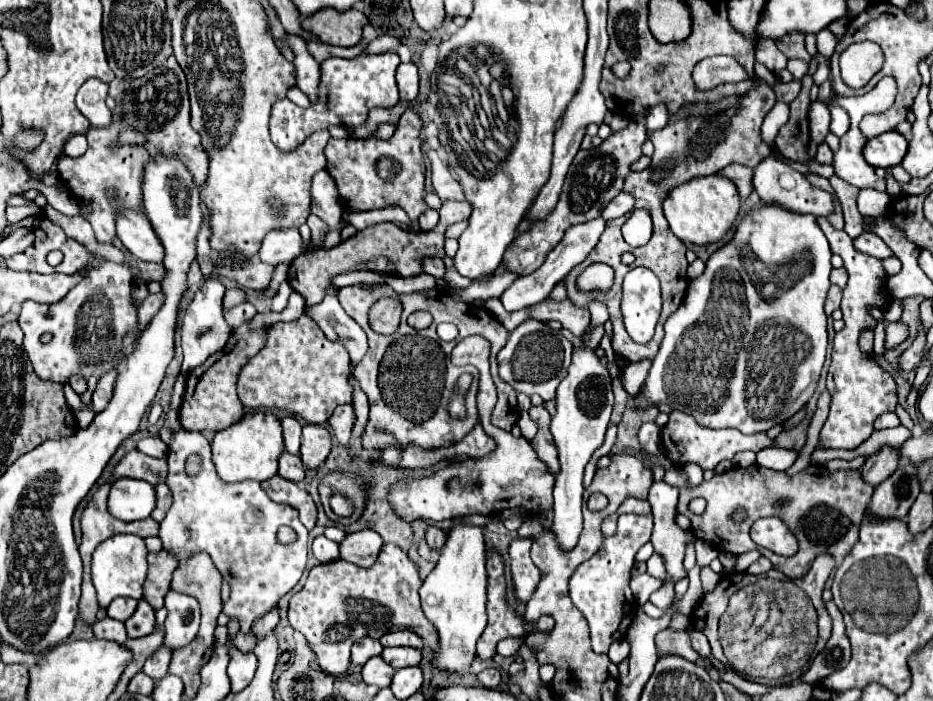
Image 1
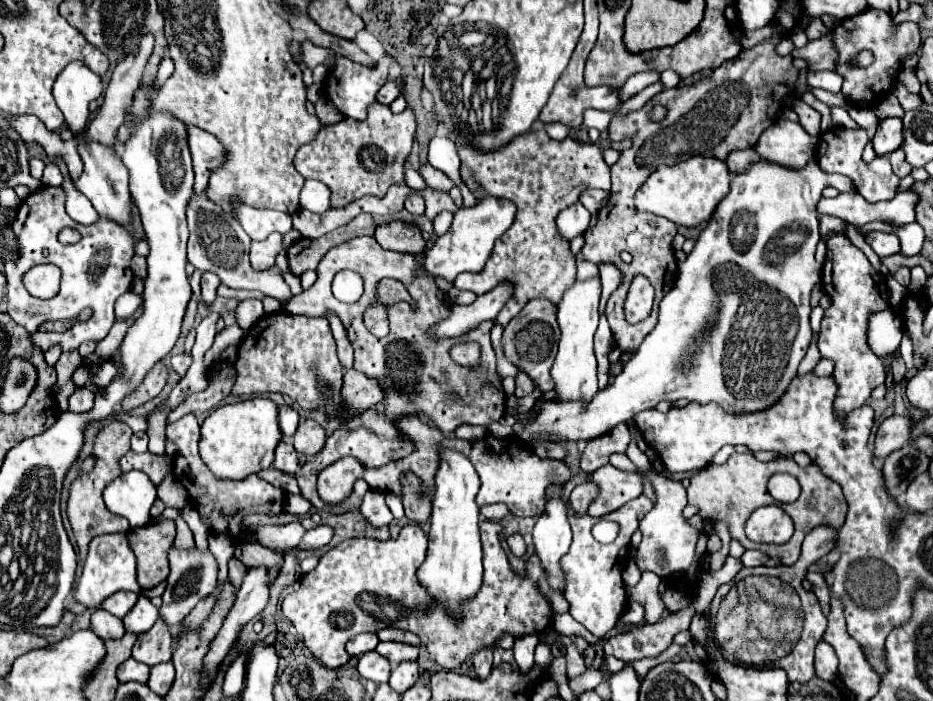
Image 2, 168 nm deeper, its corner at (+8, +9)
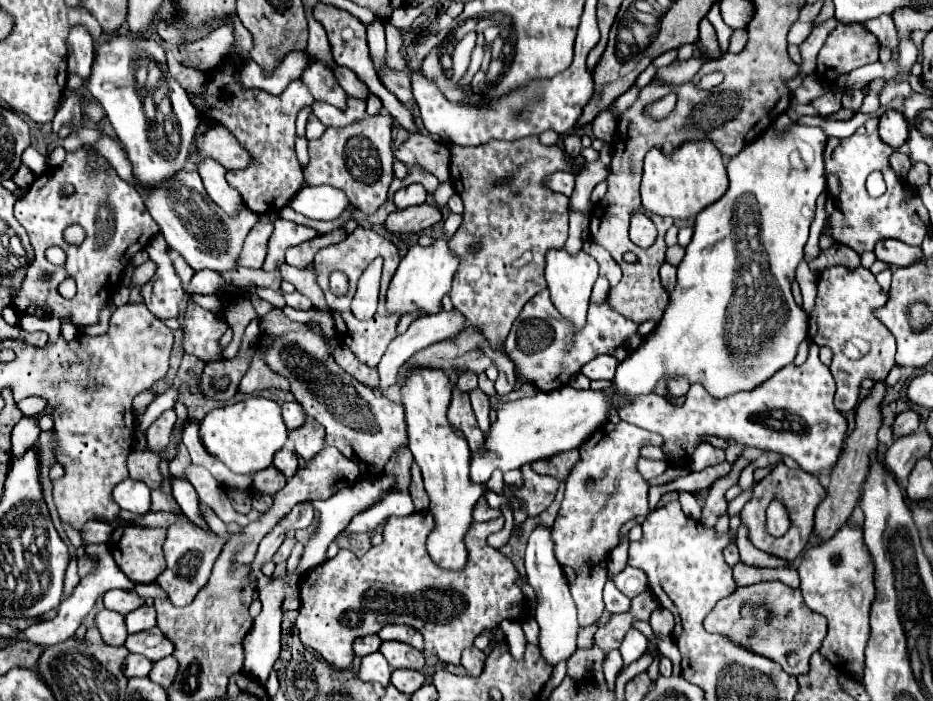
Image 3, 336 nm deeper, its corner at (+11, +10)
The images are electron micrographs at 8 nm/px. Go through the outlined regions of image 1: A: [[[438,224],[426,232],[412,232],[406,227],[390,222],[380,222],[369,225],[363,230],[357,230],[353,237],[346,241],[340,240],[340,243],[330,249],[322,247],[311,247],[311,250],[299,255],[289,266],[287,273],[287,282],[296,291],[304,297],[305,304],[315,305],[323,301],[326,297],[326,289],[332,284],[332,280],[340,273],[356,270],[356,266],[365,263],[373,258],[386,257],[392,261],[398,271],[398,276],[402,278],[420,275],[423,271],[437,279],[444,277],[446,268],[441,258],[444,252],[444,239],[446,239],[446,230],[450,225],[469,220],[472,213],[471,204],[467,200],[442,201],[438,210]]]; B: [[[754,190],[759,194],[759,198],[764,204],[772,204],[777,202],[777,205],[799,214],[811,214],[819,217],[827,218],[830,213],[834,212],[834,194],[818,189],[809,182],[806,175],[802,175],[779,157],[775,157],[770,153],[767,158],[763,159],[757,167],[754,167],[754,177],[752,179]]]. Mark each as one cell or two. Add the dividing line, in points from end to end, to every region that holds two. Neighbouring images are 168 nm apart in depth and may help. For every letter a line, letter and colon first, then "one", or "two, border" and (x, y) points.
A: two, border (440, 258), (438, 256), (425, 256), (421, 260), (424, 270)
B: one

